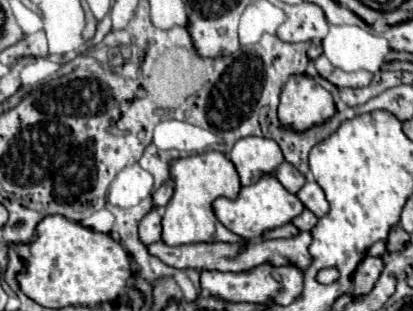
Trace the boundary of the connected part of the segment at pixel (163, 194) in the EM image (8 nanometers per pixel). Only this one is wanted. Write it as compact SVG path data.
M164 183L160 189L152 193L152 201L156 207L166 207L170 197L172 197L172 183Z

